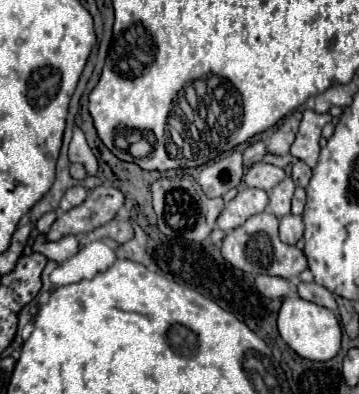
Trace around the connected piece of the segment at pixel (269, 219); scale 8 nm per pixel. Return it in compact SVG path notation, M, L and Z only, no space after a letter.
M261 212L251 216L241 228L235 228L223 238L223 246L221 246L223 258L233 268L239 268L247 274L269 274L269 276L281 276L281 278L299 276L299 272L307 268L307 258L295 246L283 244L279 240L277 226L279 226L279 220L271 212Z

